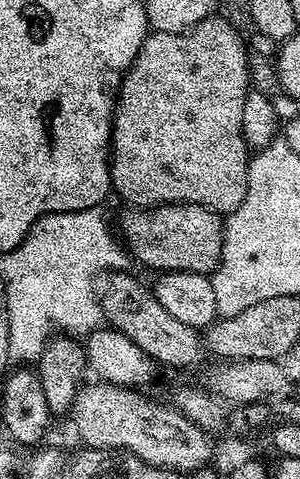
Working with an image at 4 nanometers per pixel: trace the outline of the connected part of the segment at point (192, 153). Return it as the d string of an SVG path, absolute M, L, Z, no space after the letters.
M219 16L203 19L179 34L152 32L138 56L131 59L120 83L112 120L112 190L132 208L166 202L193 202L227 216L242 204L248 187L250 147L243 138L242 106L248 90L249 47L245 39Z

